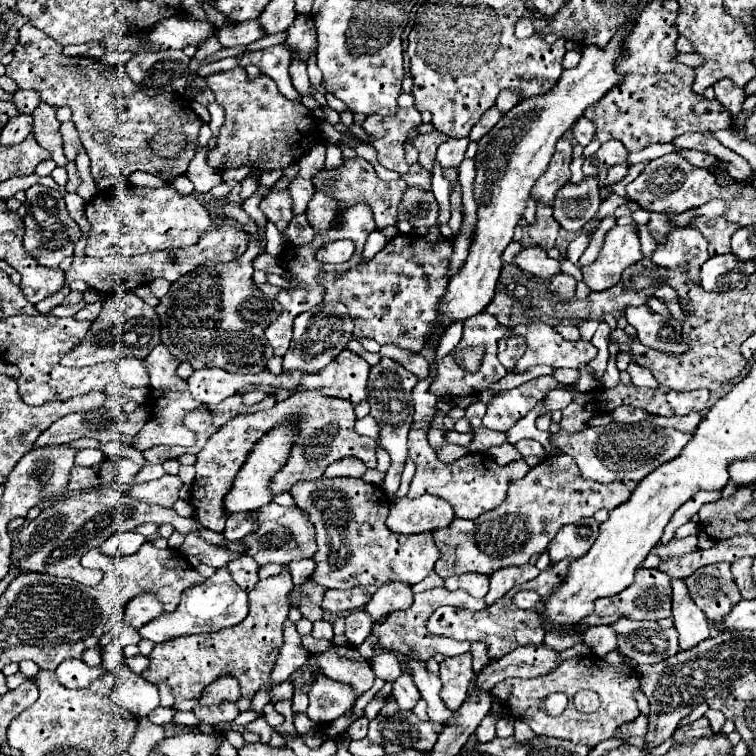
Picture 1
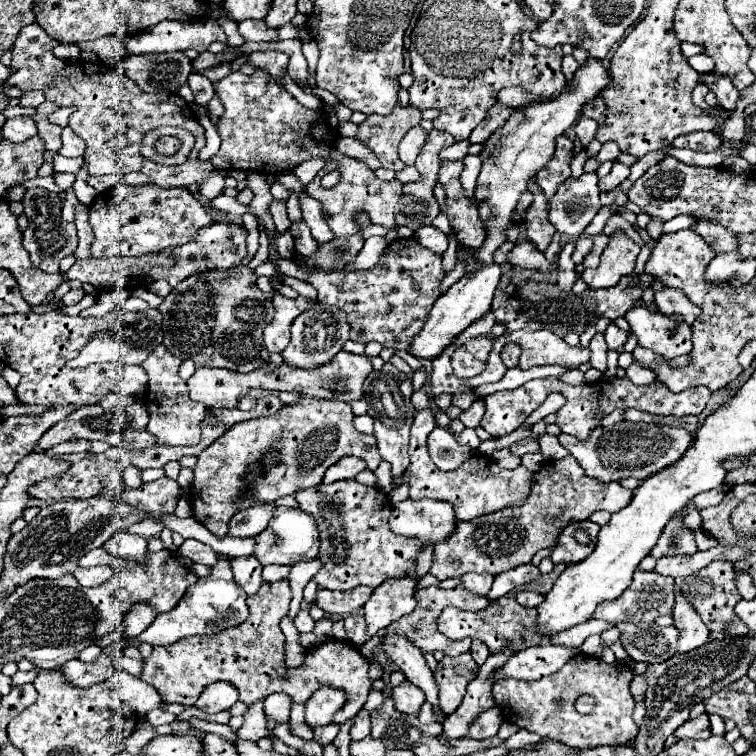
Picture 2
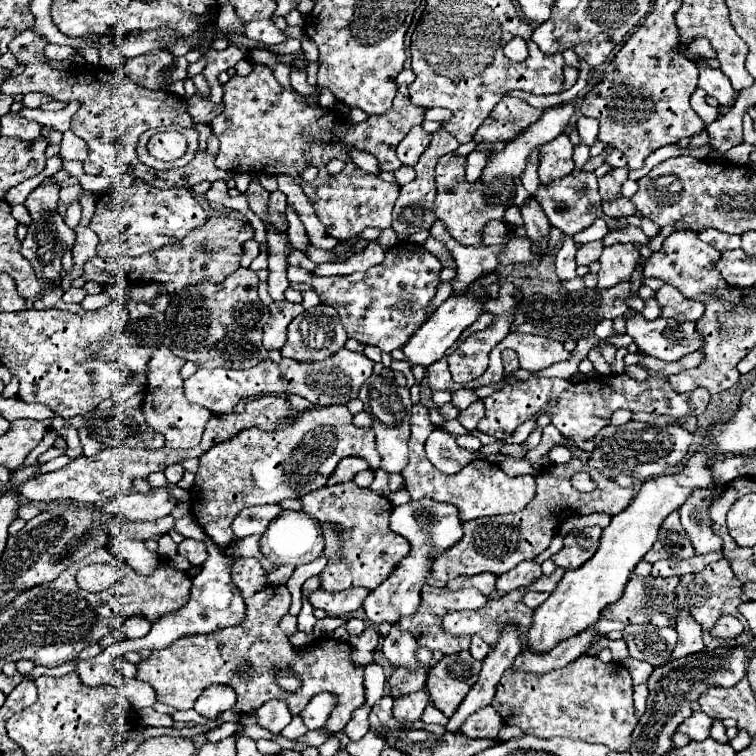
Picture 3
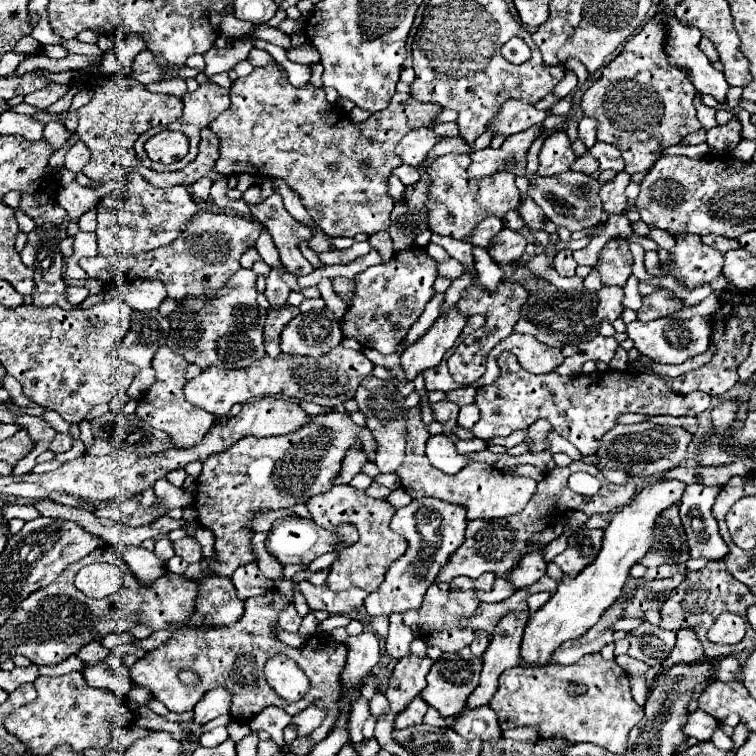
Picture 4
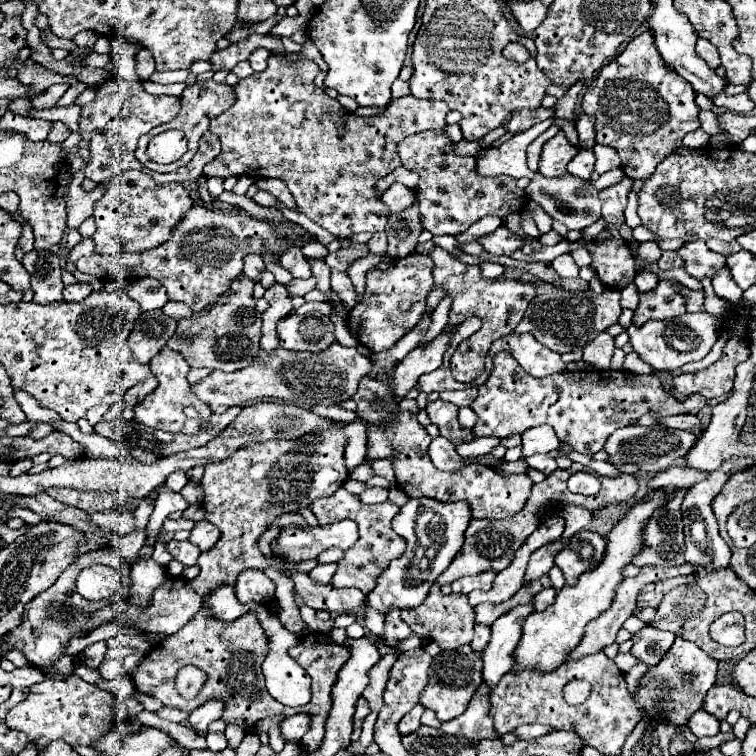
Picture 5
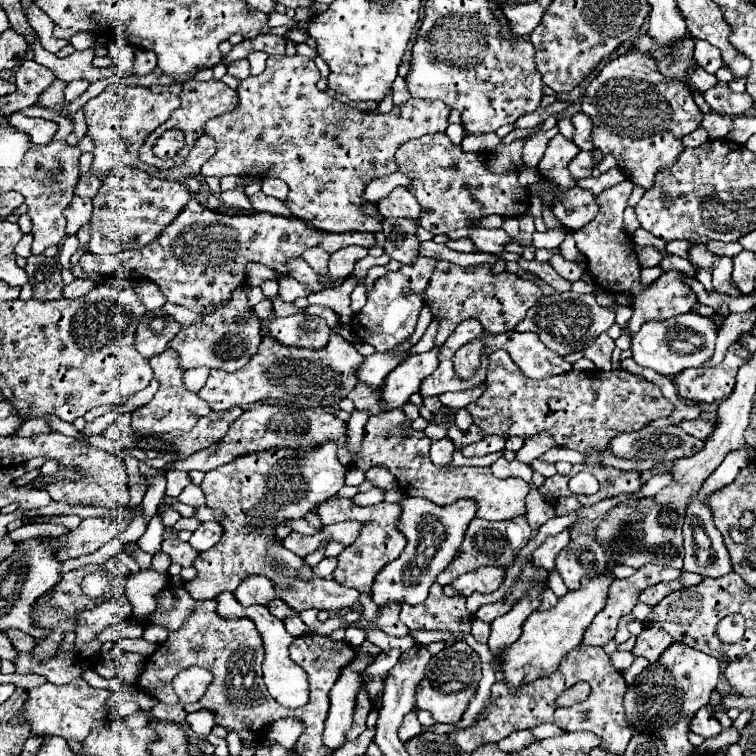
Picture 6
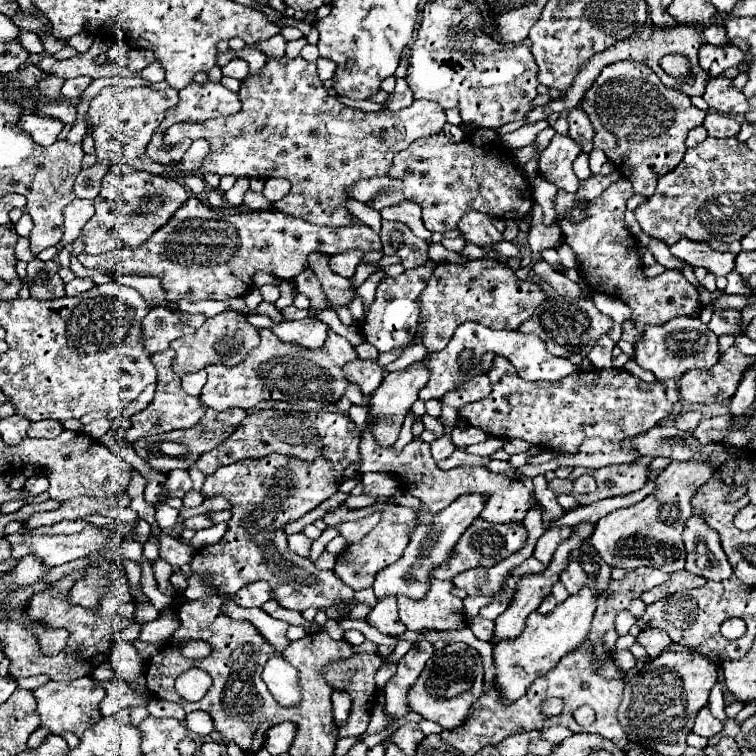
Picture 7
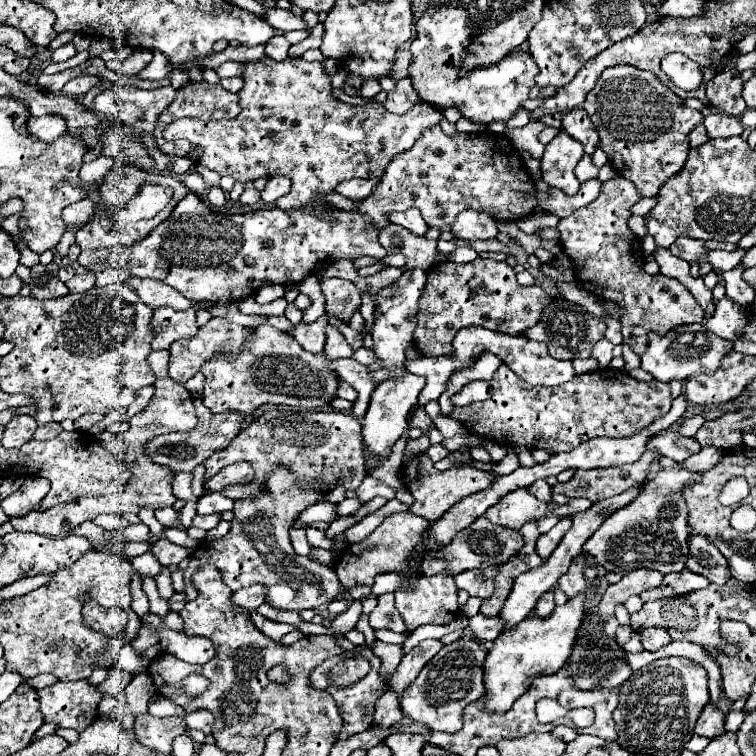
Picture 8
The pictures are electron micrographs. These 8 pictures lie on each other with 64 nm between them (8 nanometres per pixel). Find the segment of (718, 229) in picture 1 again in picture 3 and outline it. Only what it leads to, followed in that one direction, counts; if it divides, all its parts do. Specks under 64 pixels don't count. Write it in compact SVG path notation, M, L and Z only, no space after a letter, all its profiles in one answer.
M714 228L700 230L698 236L700 236L702 242L714 246L718 252L728 252L728 250L736 250L736 248L740 248L740 236L724 234L724 232L718 232L718 230L714 230Z

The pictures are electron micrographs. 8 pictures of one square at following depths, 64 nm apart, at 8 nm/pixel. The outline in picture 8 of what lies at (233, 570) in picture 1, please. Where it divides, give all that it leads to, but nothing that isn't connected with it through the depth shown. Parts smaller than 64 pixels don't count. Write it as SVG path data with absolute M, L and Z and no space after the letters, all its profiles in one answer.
M254 584L254 586L248 586L248 588L242 588L238 592L232 594L232 602L236 606L242 606L246 610L256 610L260 604L266 602L266 588L262 584Z

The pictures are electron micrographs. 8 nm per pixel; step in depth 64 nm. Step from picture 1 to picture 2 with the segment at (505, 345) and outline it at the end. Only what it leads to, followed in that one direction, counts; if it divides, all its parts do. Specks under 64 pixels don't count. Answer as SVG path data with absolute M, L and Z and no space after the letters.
M506 344L500 352L500 358L508 368L514 368L518 364L518 358L520 358L520 346L518 344Z

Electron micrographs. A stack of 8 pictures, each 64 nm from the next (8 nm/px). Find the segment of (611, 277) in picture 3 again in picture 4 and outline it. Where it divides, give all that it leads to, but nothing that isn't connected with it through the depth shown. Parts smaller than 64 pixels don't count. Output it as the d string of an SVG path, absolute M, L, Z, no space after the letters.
M610 240L596 264L604 286L624 286L632 274L632 252L622 240Z

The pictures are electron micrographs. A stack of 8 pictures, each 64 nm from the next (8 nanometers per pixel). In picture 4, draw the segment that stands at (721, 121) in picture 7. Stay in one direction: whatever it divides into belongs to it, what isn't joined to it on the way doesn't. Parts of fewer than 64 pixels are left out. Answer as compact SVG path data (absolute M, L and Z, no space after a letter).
M696 94L696 96L694 96L694 106L696 106L696 110L698 110L698 120L700 120L700 124L704 126L704 130L716 126L716 118L714 118L716 114L712 114L712 112L716 112L716 110L702 104L702 94Z

